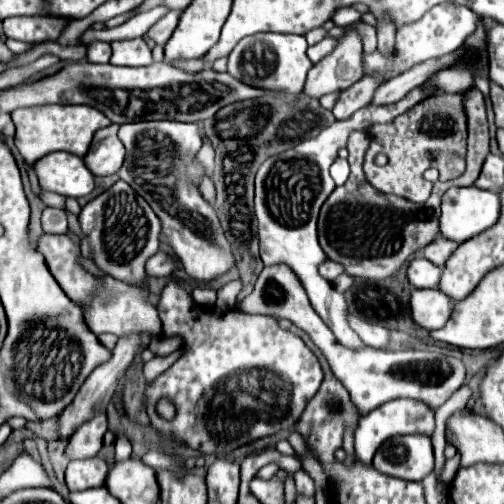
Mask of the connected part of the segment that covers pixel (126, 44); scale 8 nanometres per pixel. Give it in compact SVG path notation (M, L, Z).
M144 38L112 42L110 62L116 66L150 66L152 52L150 52L148 44L144 42Z

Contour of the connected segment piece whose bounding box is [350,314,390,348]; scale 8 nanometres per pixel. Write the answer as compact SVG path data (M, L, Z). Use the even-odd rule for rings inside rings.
M350 314L350 326L354 328L354 332L360 336L360 340L366 346L372 348L386 348L390 344L390 330L382 328L378 324L368 324L366 320L360 320L358 316Z

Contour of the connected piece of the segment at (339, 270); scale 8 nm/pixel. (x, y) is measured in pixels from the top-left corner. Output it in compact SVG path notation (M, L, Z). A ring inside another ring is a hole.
M326 260L322 266L320 266L320 274L328 280L328 282L334 282L340 274L344 274L344 266L334 262L334 260Z

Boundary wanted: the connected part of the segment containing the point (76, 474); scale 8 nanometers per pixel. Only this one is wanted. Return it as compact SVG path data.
M100 456L86 460L72 460L66 468L66 484L68 490L84 490L96 488L106 482L108 466Z

